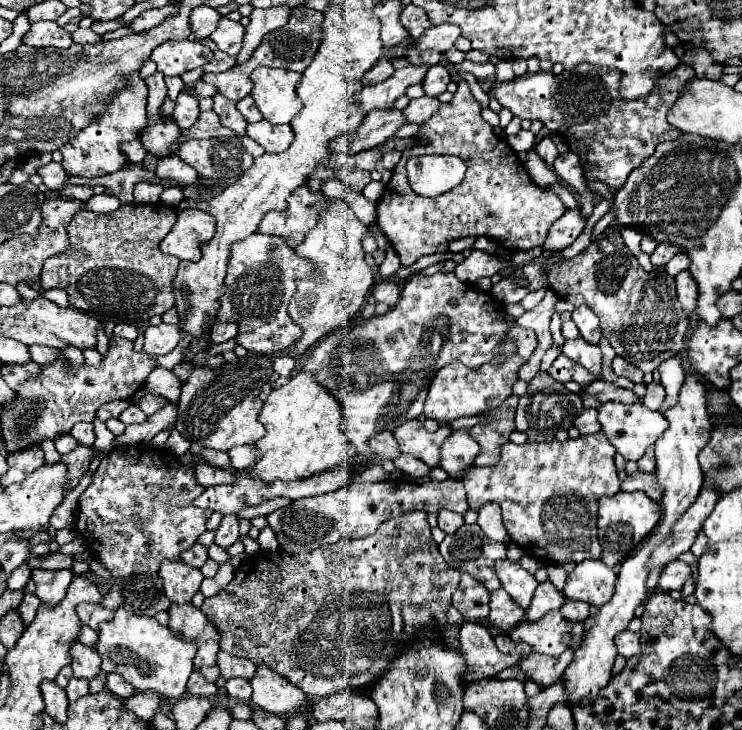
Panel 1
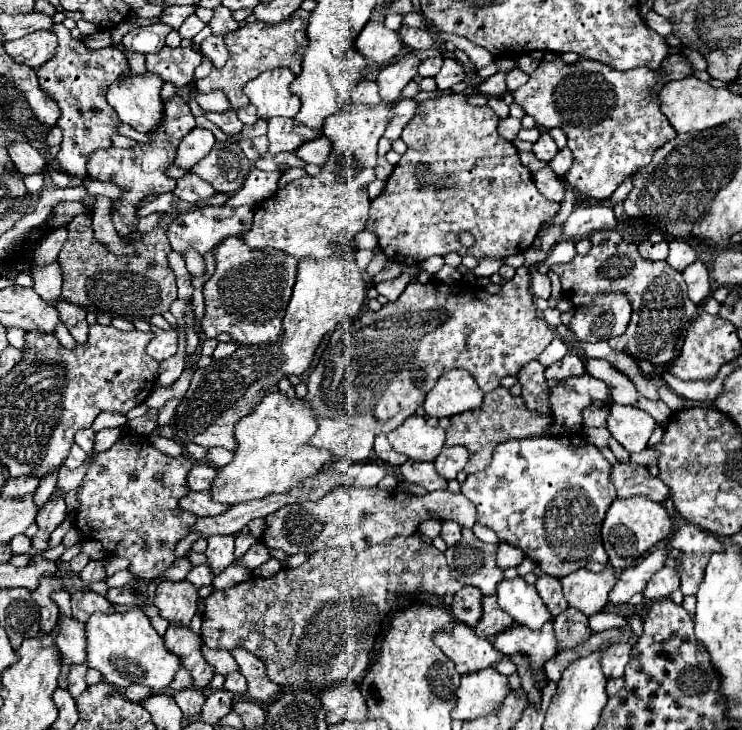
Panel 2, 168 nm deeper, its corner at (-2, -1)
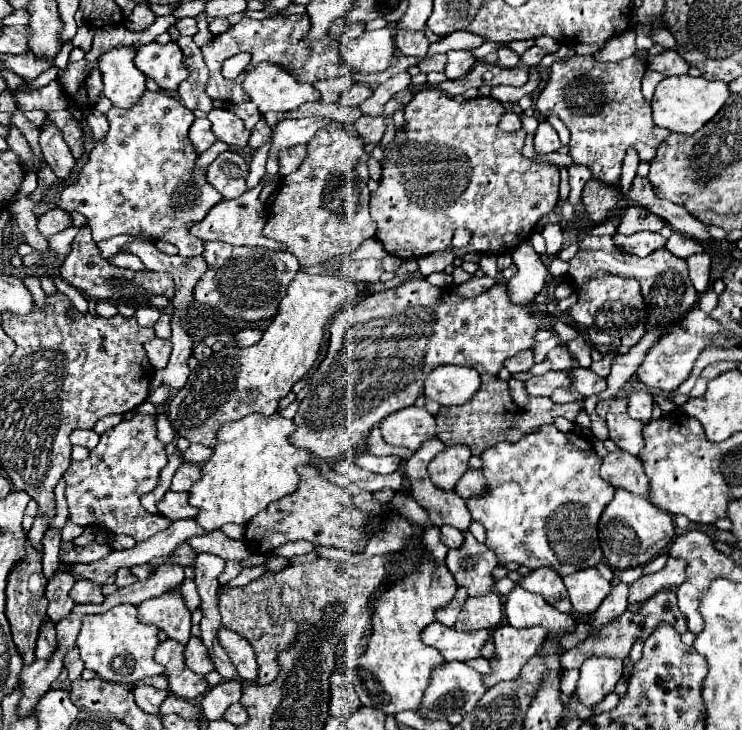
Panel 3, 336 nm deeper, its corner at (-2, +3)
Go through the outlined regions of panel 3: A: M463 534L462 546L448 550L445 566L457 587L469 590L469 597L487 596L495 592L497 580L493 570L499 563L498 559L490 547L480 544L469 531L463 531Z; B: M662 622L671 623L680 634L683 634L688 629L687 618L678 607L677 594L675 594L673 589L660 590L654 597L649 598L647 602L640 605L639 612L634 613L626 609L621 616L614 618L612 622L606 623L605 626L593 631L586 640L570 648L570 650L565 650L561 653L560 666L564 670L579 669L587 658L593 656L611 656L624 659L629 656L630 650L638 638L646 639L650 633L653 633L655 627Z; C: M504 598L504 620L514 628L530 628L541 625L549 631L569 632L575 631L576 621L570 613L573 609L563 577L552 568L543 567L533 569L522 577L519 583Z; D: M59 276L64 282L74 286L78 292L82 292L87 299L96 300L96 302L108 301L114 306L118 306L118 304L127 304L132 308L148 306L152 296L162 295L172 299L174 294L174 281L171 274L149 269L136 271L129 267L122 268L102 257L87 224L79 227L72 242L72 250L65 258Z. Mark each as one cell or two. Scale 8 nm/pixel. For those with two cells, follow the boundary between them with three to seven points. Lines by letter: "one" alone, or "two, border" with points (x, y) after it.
A: one
B: one
C: two, border (519, 582), (526, 589), (538, 593), (559, 611), (569, 613)
D: one

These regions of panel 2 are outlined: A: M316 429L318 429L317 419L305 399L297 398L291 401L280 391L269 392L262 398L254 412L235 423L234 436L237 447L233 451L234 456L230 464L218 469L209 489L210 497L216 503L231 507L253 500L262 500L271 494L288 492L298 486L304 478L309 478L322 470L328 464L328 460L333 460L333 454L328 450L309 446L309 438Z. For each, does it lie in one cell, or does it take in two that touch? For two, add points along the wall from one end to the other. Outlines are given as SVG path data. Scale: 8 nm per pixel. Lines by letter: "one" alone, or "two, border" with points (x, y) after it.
A: one

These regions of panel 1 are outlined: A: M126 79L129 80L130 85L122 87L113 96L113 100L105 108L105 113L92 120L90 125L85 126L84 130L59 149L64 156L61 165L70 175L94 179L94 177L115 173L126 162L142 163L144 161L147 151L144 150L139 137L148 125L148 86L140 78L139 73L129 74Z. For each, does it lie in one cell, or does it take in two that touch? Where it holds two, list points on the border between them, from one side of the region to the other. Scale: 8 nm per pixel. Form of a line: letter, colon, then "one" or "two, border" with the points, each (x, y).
A: two, border (138, 138), (124, 142), (120, 146), (128, 161)

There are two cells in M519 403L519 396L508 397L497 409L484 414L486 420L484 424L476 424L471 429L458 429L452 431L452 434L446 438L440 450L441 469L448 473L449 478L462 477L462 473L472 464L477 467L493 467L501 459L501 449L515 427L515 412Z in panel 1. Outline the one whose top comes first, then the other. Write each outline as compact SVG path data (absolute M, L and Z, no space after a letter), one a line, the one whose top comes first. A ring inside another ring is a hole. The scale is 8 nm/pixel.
M519 396L508 397L497 409L484 414L484 424L476 424L471 427L472 438L481 447L480 454L474 459L477 467L493 467L501 459L501 449L515 427L515 412L519 403Z
M469 429L454 430L441 445L439 466L449 478L462 477L462 473L474 464L480 451L481 447L472 438Z

